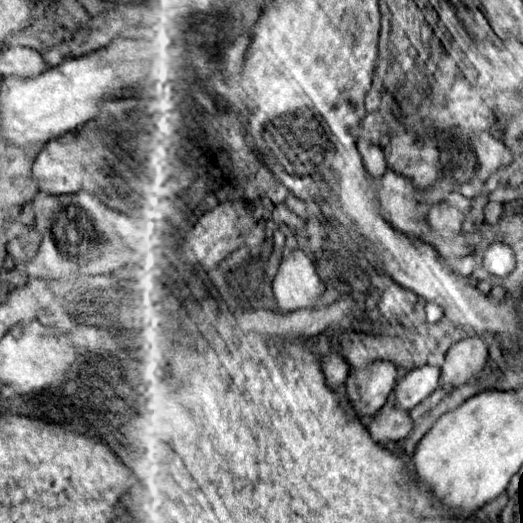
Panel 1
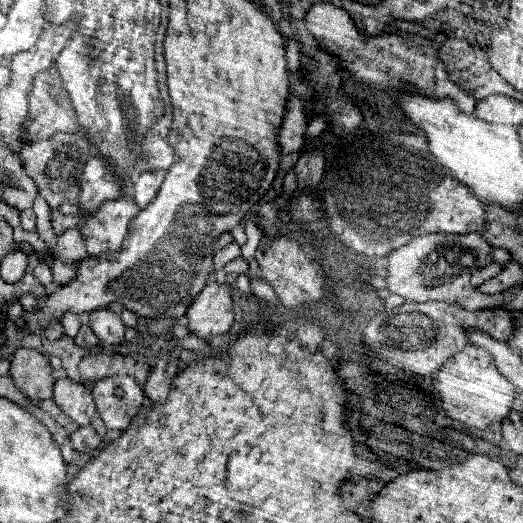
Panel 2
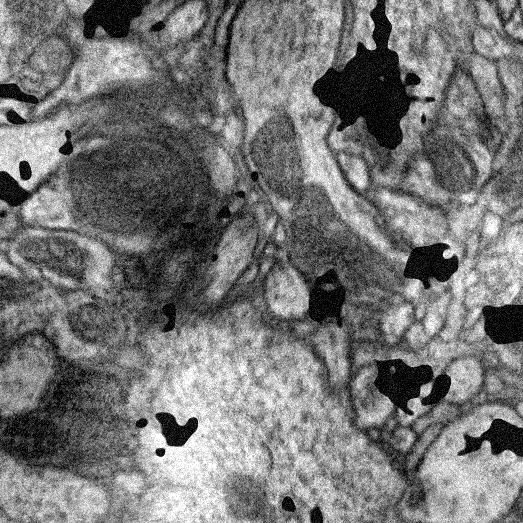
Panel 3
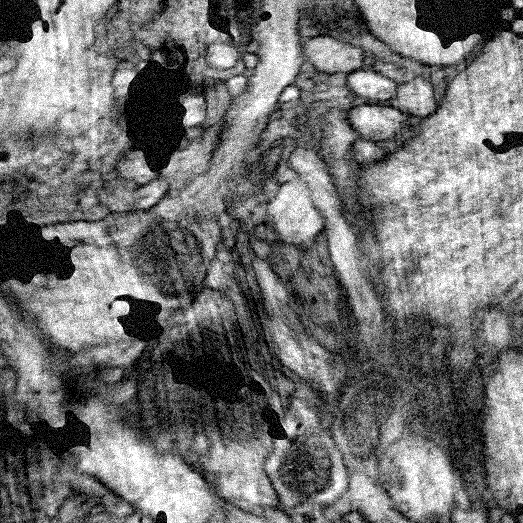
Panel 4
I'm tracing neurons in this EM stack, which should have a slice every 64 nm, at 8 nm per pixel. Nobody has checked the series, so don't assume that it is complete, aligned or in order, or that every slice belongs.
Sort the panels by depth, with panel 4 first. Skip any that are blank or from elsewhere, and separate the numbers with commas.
4, 1, 2, 3

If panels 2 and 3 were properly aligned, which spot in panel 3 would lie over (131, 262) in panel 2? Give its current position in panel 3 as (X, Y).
(374, 248)

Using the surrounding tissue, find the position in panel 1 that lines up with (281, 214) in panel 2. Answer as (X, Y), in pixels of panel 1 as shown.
(243, 171)

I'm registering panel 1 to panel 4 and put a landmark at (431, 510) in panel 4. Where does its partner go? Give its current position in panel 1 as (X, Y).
(7, 360)

